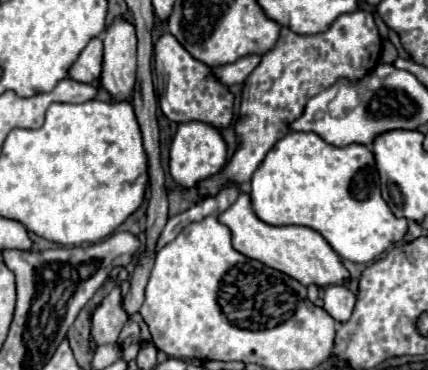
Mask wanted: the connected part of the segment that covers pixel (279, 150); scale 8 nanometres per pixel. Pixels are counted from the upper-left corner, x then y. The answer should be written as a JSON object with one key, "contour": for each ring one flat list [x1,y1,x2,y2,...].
{"contour":[[290,131,284,135,266,155,262,165,252,177,252,209,268,225,306,225,318,231,328,245,342,257,354,263,370,263,386,249,394,247,408,231,408,221,394,217,390,207,380,195,380,177,376,173,376,163,372,149,366,145,346,145,336,147,326,143,316,133]]}

